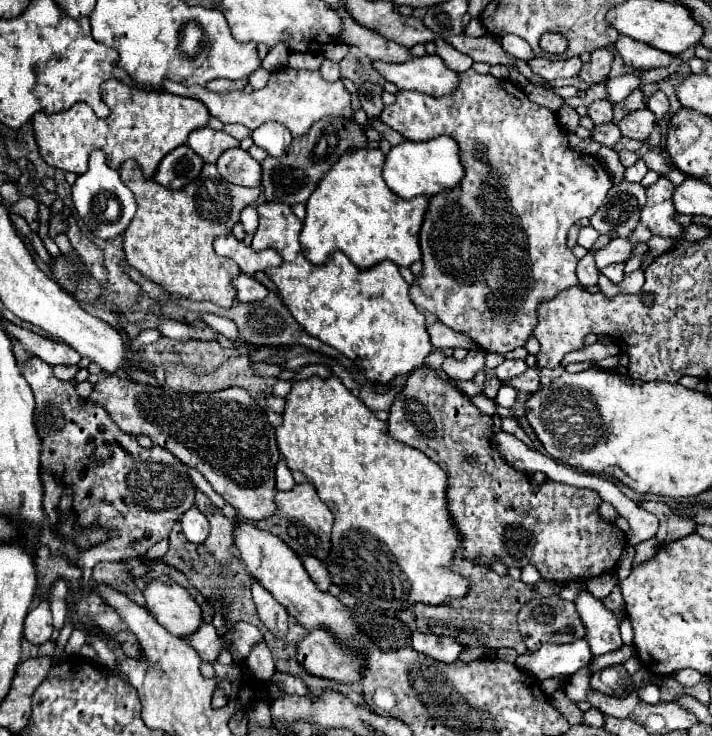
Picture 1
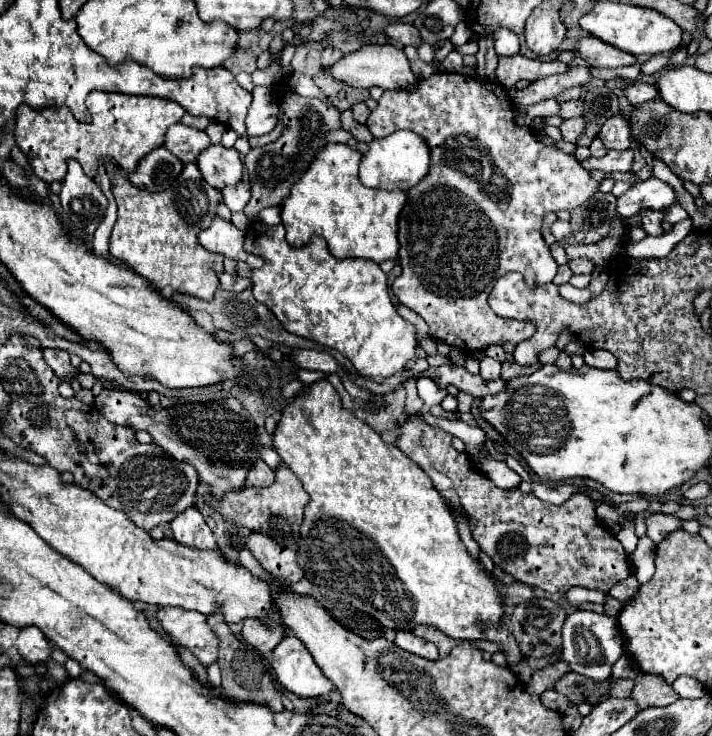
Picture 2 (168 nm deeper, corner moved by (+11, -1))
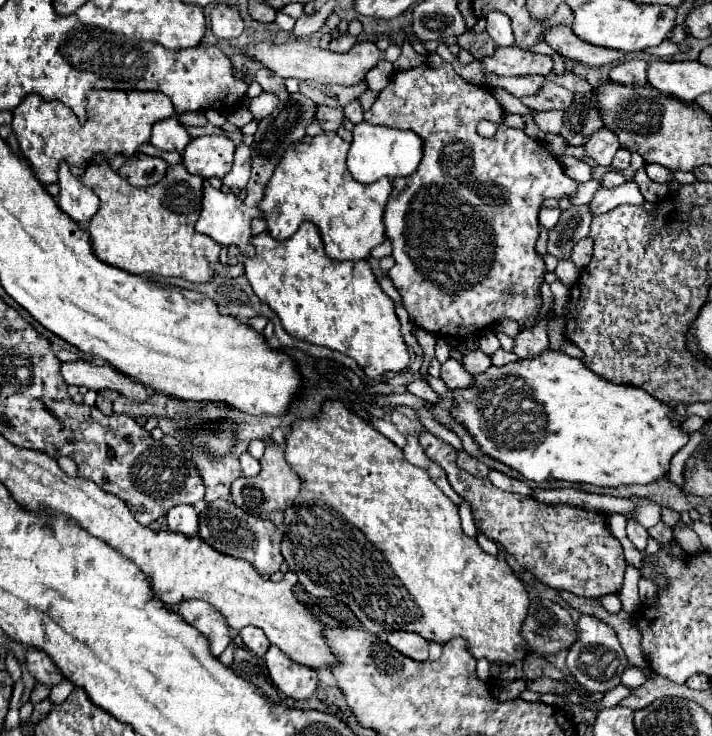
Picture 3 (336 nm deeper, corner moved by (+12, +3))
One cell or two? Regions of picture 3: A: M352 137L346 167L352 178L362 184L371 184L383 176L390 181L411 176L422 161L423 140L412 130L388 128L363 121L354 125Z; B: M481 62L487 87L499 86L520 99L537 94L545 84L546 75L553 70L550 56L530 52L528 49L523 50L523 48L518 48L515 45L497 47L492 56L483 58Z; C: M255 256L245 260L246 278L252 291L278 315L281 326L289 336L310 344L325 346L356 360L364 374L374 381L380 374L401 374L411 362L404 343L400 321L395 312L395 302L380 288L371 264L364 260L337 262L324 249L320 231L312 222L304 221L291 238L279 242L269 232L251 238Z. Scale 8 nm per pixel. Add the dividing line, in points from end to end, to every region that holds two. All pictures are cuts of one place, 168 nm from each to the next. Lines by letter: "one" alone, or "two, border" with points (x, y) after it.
A: one
B: two, border (485, 73), (489, 72), (502, 76), (536, 74), (545, 77)
C: one

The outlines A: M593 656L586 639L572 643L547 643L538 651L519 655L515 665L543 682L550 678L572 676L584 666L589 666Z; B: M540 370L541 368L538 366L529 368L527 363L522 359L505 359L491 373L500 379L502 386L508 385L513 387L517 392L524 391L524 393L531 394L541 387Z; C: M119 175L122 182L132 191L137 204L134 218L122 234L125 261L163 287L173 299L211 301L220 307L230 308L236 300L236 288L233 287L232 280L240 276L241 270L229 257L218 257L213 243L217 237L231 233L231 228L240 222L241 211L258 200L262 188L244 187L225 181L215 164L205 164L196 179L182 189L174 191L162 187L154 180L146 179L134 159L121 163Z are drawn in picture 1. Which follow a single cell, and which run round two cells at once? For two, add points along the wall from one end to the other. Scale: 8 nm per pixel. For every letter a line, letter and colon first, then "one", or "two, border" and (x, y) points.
A: one
B: two, border (528, 368), (516, 376), (501, 381)
C: one

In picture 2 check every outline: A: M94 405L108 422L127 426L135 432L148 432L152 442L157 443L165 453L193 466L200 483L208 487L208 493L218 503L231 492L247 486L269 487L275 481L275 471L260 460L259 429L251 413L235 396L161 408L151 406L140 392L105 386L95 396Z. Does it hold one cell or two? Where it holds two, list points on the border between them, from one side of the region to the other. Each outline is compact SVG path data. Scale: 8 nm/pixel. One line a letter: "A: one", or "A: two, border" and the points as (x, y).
A: two, border (259, 459), (253, 463), (246, 474), (245, 483), (247, 485)

